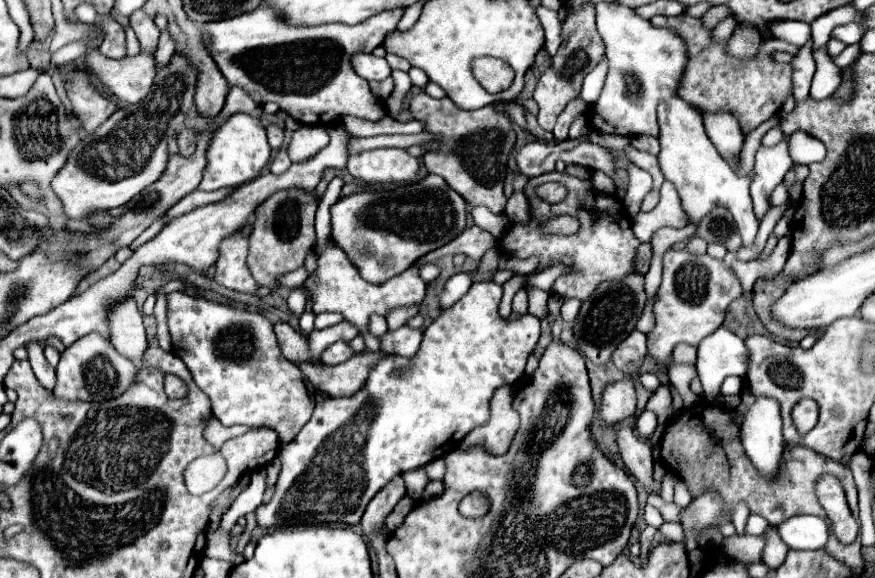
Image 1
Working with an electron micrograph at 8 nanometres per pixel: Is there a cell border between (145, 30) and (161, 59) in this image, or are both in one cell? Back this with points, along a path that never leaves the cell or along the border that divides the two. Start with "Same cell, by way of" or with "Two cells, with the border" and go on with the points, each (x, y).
Two cells, with the border (152, 54), (156, 51), (156, 48), (158, 47), (161, 31)

